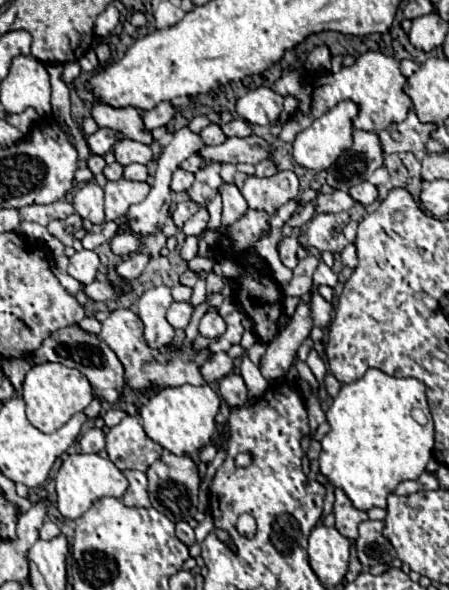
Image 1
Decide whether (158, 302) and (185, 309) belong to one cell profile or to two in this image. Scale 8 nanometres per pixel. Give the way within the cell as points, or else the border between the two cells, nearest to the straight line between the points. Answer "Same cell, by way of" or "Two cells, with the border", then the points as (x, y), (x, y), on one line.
Two cells, with the border (174, 301), (167, 310), (166, 319), (167, 322), (169, 322), (170, 327), (173, 327), (176, 330)

